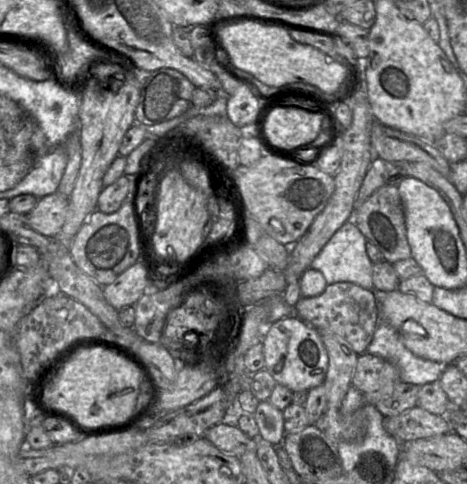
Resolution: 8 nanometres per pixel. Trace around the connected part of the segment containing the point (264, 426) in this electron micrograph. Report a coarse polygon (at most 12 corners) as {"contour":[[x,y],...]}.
{"contour":[[266,400],[253,416],[259,438],[281,446],[285,437],[283,411]]}

